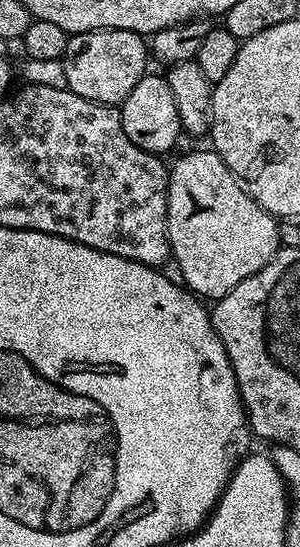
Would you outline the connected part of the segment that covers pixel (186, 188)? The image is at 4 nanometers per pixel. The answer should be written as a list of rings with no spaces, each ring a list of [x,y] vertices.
[[[213,149],[191,151],[169,167],[167,176],[167,232],[171,242],[171,254],[177,261],[181,273],[185,273],[185,284],[196,296],[204,300],[218,301],[245,277],[253,277],[280,249],[279,223],[244,189],[239,178],[225,165],[225,161]]]

